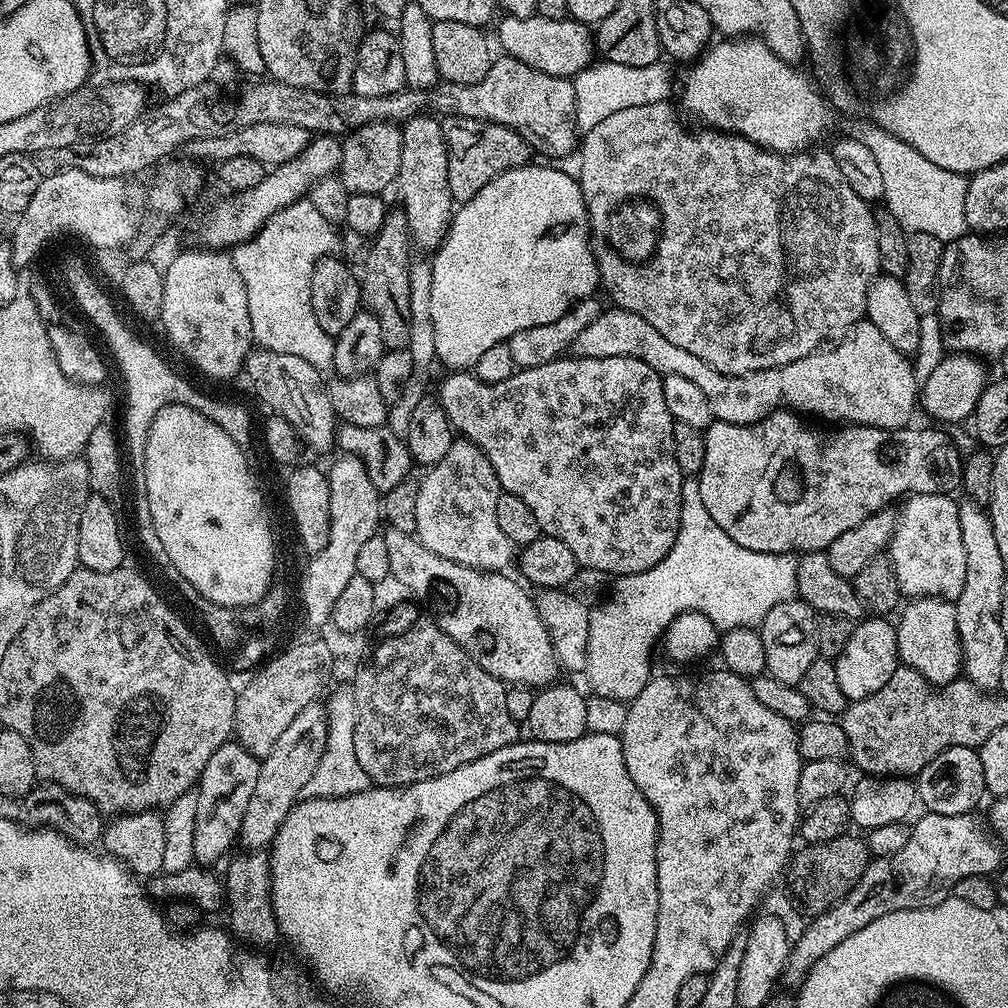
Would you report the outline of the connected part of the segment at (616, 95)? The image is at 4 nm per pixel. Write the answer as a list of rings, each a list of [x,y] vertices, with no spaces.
[[[593,62],[573,77],[575,86],[575,116],[577,129],[581,133],[594,130],[598,122],[618,110],[629,106],[646,106],[650,102],[667,101],[672,92],[672,72],[657,62],[650,66],[622,66],[618,62]]]

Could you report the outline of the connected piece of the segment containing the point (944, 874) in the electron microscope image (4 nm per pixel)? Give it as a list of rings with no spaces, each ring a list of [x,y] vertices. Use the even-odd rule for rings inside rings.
[[[925,811],[923,815],[916,825],[911,825],[906,846],[902,846],[898,854],[869,859],[860,881],[834,907],[826,909],[821,916],[811,917],[809,924],[812,925],[805,930],[804,937],[797,944],[795,941],[791,945],[788,965],[782,973],[785,985],[803,984],[808,971],[818,962],[818,958],[834,950],[838,942],[846,942],[846,938],[862,930],[862,926],[870,926],[874,918],[882,918],[882,914],[894,914],[898,910],[934,906],[947,900],[952,887],[962,882],[962,878],[991,877],[1001,867],[1001,841],[976,814],[967,812],[947,816]]]

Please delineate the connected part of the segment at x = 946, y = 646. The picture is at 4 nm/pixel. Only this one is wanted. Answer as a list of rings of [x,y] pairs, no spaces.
[[[918,596],[903,605],[899,616],[896,637],[901,661],[937,686],[961,679],[964,655],[958,638],[955,603],[939,596]]]

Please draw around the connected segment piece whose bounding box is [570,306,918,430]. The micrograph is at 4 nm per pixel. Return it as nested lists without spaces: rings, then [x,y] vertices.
[[[615,306],[605,307],[600,316],[594,318],[594,322],[590,322],[590,326],[586,326],[586,330],[578,334],[578,338],[574,338],[570,352],[572,356],[586,358],[629,356],[646,362],[646,366],[660,373],[661,377],[678,374],[694,382],[694,386],[699,386],[702,394],[706,394],[706,402],[710,402],[710,410],[716,420],[731,424],[753,424],[772,412],[791,410],[797,414],[813,412],[824,420],[837,420],[835,423],[840,426],[861,424],[867,428],[900,430],[911,421],[908,419],[911,418],[912,411],[917,411],[918,408],[918,376],[916,380],[911,366],[908,365],[909,357],[894,350],[894,346],[890,346],[890,341],[882,335],[882,330],[878,330],[878,326],[874,326],[866,318],[853,326],[852,331],[843,340],[823,350],[817,350],[811,356],[798,358],[798,362],[790,362],[781,368],[767,368],[741,376],[722,375],[718,370],[714,370],[714,366],[702,362],[702,358],[689,354],[686,350],[674,346],[674,342],[662,338],[662,334],[658,334],[658,330],[654,330],[654,326],[650,326],[650,322],[646,322],[638,314]]]

